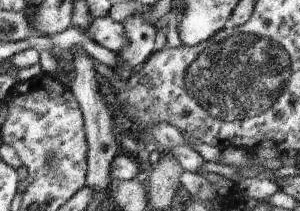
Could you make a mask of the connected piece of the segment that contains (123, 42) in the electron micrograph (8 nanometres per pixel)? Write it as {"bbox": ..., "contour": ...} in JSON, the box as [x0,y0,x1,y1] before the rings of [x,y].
{"bbox":[86,17,128,54],"contour":[[[98,17],[89,24],[86,35],[118,54],[127,45],[128,39],[122,22],[116,22],[108,17]]]}

